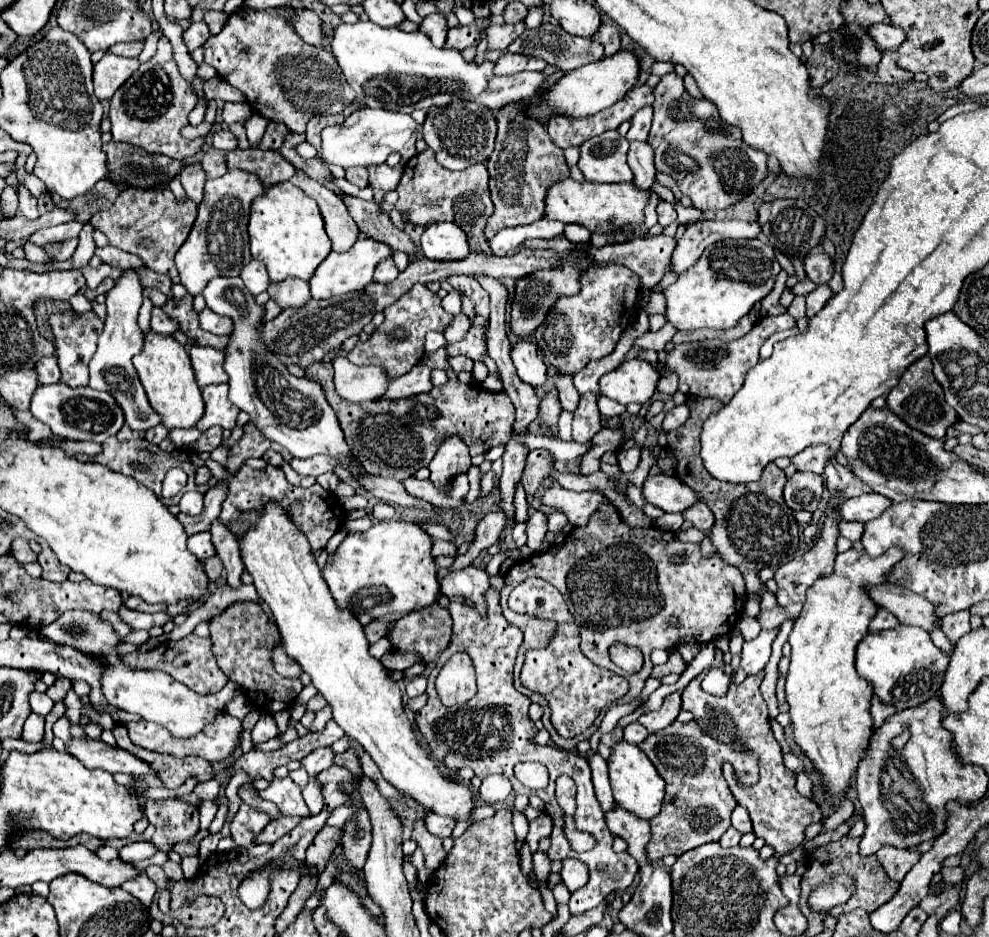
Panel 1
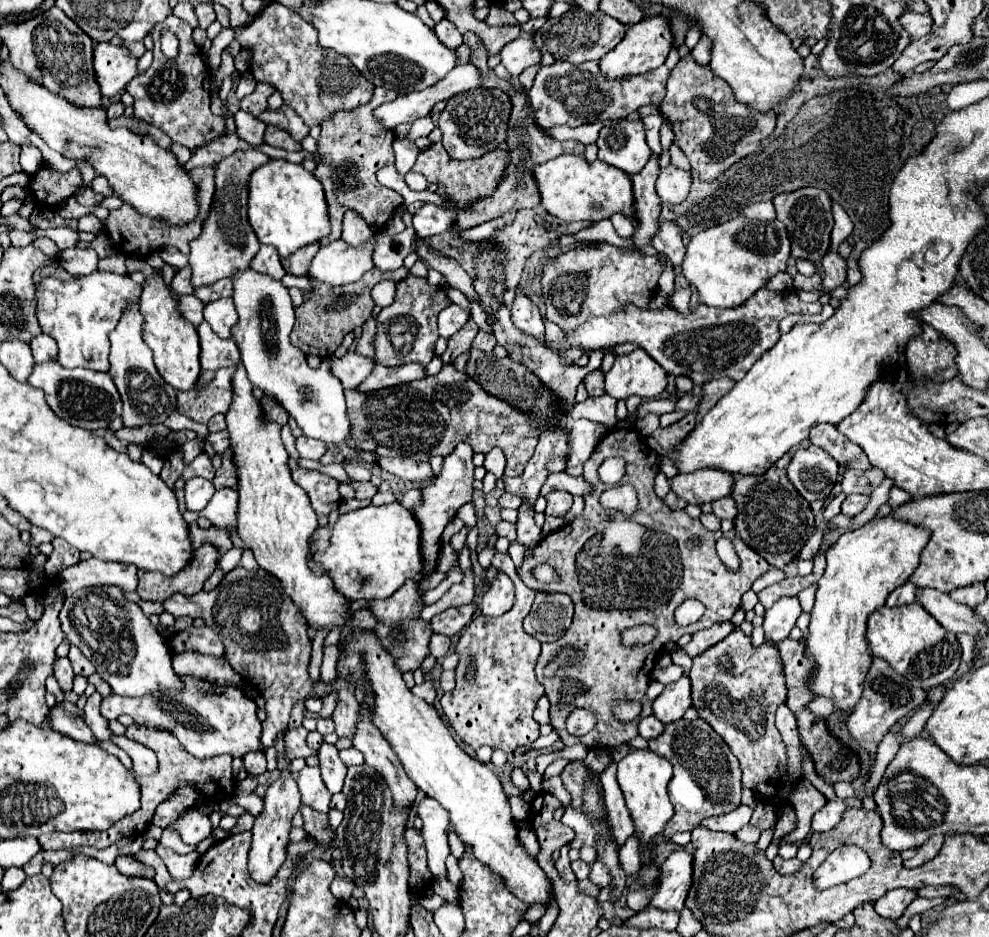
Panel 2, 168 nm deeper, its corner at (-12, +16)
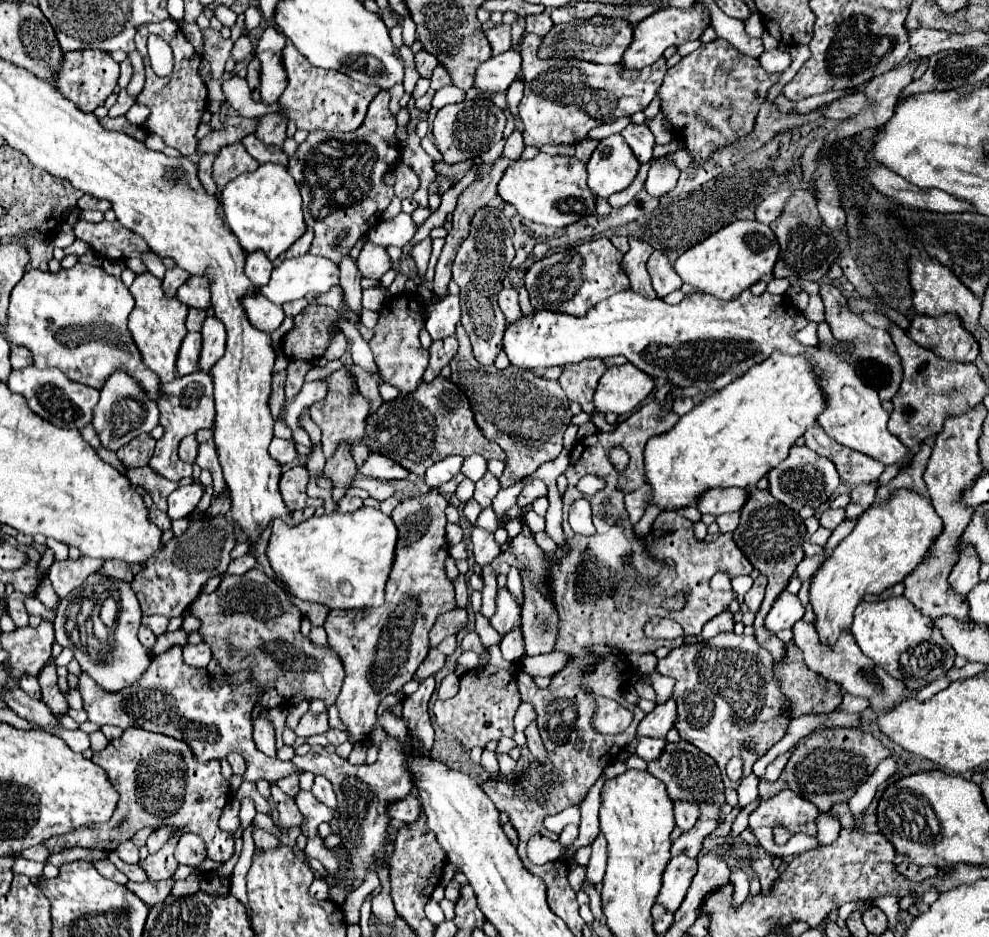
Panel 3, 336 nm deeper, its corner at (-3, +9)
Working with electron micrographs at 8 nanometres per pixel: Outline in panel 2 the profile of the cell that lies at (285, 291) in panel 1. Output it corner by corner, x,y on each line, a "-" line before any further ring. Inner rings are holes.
307,244
307,246
295,250
291,256
287,256
283,260
285,272
295,274
295,276
303,276
305,270
307,270
307,264
311,264
317,250
319,250
319,244

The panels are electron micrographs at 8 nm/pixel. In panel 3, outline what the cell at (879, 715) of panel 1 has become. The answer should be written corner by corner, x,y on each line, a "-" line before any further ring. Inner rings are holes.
800,619
794,625
794,645
804,653
806,665
816,671
818,675
824,675
830,681
836,681
844,691
848,691
850,695
856,697
864,697
870,703
870,709
874,713
886,713
890,709
894,709
898,703
904,701
904,693
906,693
906,685
900,679
890,677
882,667
878,667
870,657
862,655
862,649
854,643
854,637
846,631
840,635
840,639
836,641
834,647
826,647
820,645
816,629
806,623
804,619

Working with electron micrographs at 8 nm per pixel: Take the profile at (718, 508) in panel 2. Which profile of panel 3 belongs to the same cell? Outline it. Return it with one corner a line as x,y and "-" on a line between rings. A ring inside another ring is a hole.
738,513
718,515
718,517
716,517
716,523
718,523
718,527
720,527
720,533
732,533
732,531
738,527
738,519
740,519

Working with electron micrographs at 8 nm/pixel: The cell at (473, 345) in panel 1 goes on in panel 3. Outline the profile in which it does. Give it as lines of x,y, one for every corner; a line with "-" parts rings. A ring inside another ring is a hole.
452,335
452,337
446,337
446,339
440,339
440,341
434,341
432,347
428,349
430,353
430,363
428,363
428,369
424,373
424,381
432,381
434,377
440,375
442,367
450,363
450,359
454,357
454,351
458,351
458,337

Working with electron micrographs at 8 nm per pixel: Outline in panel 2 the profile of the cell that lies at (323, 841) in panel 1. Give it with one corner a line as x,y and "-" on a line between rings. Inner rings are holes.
301,804
299,812
301,812
303,820
305,820
303,828
305,828
319,844
329,844
329,842
333,840
335,834
333,834
333,832
327,832
327,814
315,812
313,808
309,808
309,806
305,806
305,804

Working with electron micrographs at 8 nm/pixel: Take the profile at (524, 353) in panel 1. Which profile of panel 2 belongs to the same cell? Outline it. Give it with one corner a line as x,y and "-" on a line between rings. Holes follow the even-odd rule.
517,292
515,300
511,304
511,320
519,330
523,330
525,334
529,334
533,338
539,338
545,334
543,318
539,314
537,304
523,292

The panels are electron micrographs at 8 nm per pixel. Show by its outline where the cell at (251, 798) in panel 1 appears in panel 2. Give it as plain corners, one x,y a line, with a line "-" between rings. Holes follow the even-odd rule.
247,752
243,756
243,764
245,764
247,772
253,776
265,774
265,754
263,752

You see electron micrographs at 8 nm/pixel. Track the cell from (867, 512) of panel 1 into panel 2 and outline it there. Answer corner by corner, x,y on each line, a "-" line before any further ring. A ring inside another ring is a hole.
859,494
847,496
843,506
841,506
841,512
845,516
855,516
855,514
859,514
867,506
867,502
869,502
869,496
859,496

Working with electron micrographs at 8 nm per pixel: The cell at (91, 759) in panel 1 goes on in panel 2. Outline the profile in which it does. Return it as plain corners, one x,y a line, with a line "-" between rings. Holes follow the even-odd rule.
57,706
49,708
49,726
53,730
61,732
61,734
67,734
69,738
95,744
95,736
89,730
89,726
85,724
85,720
75,716
75,714
71,714
71,712
65,712
65,710
57,708

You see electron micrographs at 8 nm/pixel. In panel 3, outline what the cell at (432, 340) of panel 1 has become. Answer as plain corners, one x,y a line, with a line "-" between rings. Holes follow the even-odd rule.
448,295
440,303
430,303
426,311
426,329
432,339
444,339
454,335
456,325
460,323
458,295

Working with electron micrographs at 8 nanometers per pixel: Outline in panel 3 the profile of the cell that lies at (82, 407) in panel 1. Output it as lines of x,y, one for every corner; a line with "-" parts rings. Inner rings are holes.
34,365
24,367
20,371
12,371
12,375
8,379
8,387
10,387
10,391
24,395
28,401
28,407
42,419
50,421
56,427
78,429
78,431
84,429
88,423
92,423
94,407
98,405
98,399
100,399
98,389
70,381
58,369
38,369

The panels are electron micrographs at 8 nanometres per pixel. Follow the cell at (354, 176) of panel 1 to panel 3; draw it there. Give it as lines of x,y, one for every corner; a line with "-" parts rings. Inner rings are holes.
380,91
370,103
362,127
354,133
336,139
322,133
310,133
298,147
296,159
288,163
288,171
296,179
304,199
304,221
314,229
314,241
308,253
338,263
342,253
350,251
360,237
380,223
384,209
394,199
394,189
382,183
382,175
394,169
400,157
400,145
394,137
396,121
388,103
390,93
-
324,147
328,149
322,151

